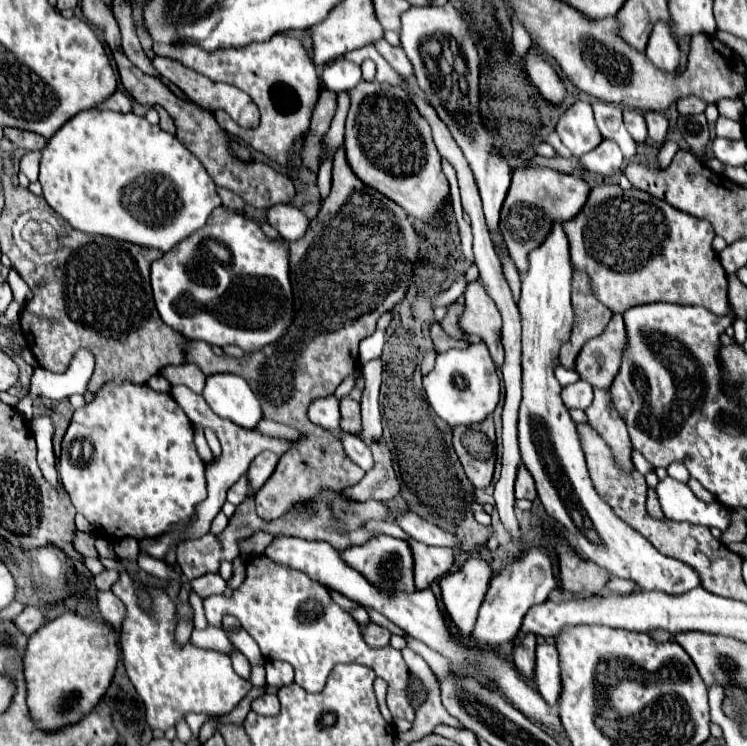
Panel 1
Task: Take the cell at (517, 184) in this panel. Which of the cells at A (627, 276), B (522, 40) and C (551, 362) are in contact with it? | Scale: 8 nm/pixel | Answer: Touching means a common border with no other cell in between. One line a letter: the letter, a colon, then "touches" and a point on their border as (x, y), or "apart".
A: touches (581, 208)
B: apart
C: touches (539, 245)

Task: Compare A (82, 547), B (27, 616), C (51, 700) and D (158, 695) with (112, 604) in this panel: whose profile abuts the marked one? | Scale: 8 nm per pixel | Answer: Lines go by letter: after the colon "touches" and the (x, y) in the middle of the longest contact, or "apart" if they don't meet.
A: apart
B: apart
C: touches (113, 628)
D: touches (124, 608)

